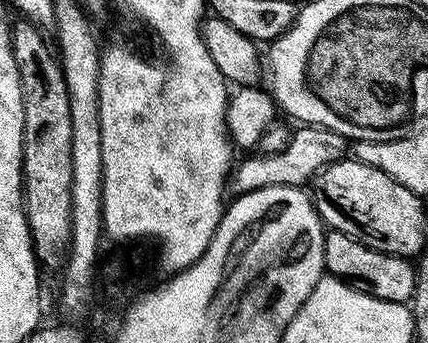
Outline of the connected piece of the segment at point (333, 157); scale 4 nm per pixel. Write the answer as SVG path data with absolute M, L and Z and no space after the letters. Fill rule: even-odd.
M310 124L292 133L288 140L288 147L275 154L255 152L252 158L234 167L229 178L229 190L232 195L248 194L261 188L270 186L298 186L306 187L316 176L323 173L328 166L343 161L349 154L349 142L336 130L327 130L324 126ZM255 154L255 155L253 155ZM307 182L307 183L306 183Z

